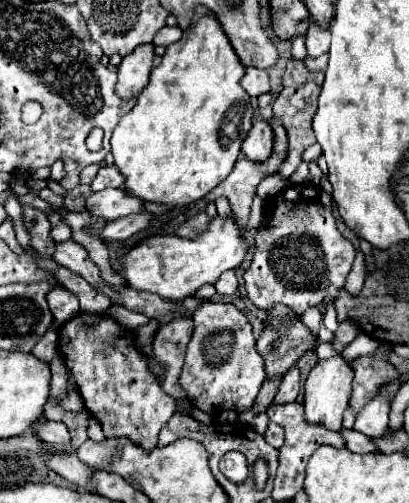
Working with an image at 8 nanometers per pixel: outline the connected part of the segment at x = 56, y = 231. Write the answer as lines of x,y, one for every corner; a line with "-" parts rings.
61,222
58,226
51,228
50,235
57,243
66,241
72,237
71,229
64,222

